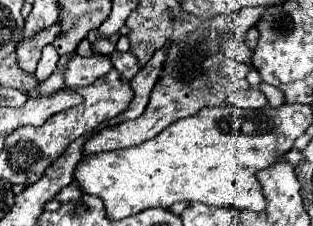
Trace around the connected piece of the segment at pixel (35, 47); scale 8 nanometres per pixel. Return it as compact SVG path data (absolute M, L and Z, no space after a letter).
M54 23L52 27L44 29L42 33L36 33L32 39L24 41L22 45L18 45L16 53L18 53L18 65L20 65L20 69L24 69L26 73L34 73L42 49L48 43L52 43L56 33L60 33L60 23Z

